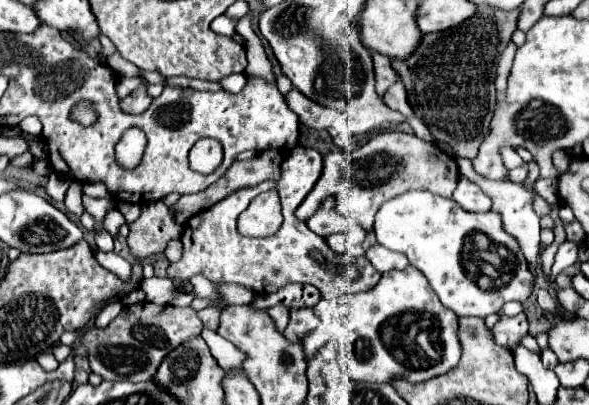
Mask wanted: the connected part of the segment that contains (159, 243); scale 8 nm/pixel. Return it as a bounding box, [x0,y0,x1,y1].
[127,200,183,262]

